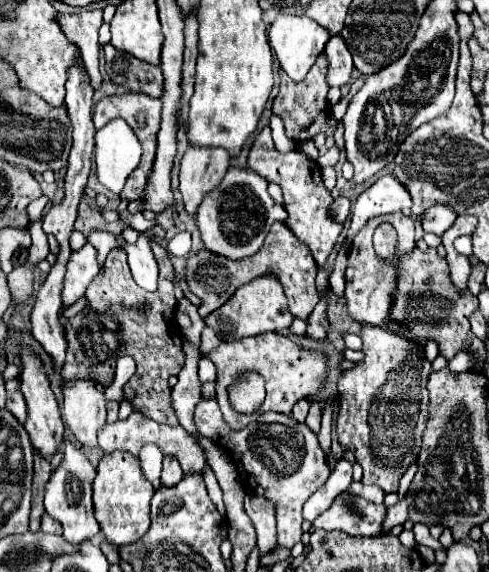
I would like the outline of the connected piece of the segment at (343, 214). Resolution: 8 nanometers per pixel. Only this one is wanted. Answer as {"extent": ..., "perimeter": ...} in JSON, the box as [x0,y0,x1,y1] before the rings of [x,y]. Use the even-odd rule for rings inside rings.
{"extent":[331,197,351,223],"perimeter":[[[345,197],[335,199],[331,205],[331,217],[337,219],[337,223],[345,223],[345,219],[349,217],[349,207],[351,207],[349,199],[345,199]]]}

